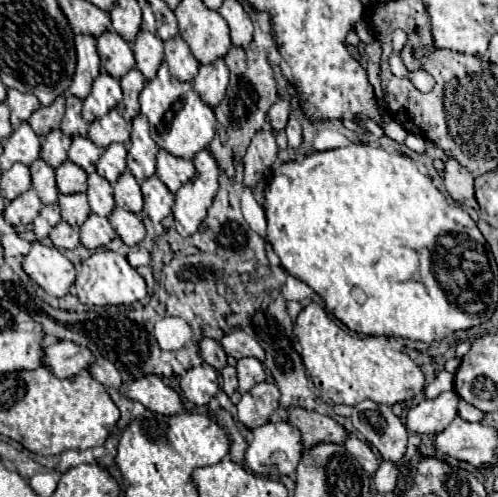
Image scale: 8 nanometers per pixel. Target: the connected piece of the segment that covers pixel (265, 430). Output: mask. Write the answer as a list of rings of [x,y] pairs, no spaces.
[[[267,422],[253,430],[245,466],[259,476],[287,476],[301,460],[301,434],[287,422]]]

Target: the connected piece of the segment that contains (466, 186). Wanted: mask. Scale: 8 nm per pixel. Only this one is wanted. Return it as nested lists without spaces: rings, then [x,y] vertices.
[[[453,158],[445,162],[445,188],[449,196],[461,204],[461,206],[471,206],[479,208],[475,200],[475,188],[473,188],[473,176]]]

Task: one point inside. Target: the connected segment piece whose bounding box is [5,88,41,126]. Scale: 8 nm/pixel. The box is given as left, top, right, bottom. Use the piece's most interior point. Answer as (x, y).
(21, 105)

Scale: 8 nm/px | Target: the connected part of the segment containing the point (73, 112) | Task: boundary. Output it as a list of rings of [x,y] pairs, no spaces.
[[[67,92],[65,100],[67,100],[67,110],[65,110],[65,116],[61,120],[61,130],[67,136],[87,134],[87,122],[81,116],[81,98]]]

